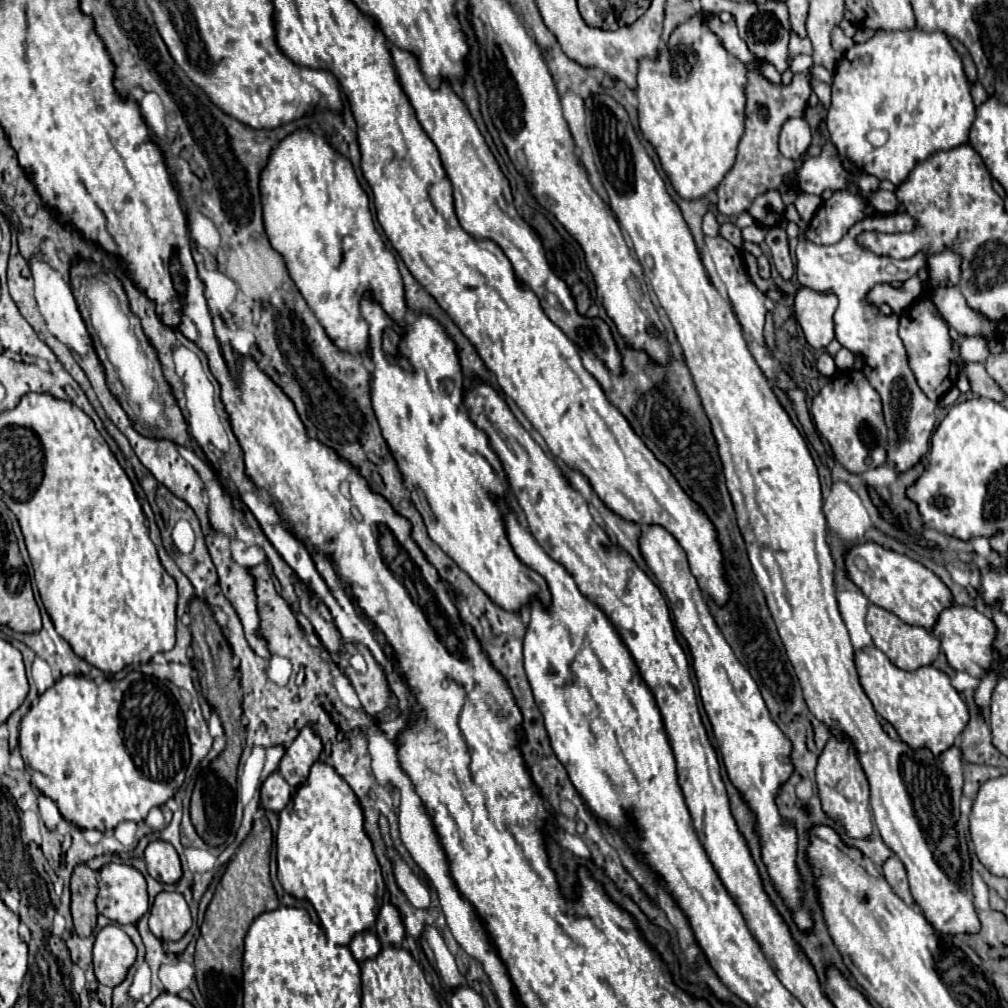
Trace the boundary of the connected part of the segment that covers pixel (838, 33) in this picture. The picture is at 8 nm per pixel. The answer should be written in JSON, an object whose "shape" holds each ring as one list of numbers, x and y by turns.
{"shape":[[834,27,834,29,832,29,832,47,834,47,836,51,844,53,844,51,850,49,852,45,854,45,854,41,852,41,850,37,846,37,840,27]]}

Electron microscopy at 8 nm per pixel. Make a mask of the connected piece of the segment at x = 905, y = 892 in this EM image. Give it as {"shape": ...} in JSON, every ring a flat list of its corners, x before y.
{"shape":[[890,857,886,863,884,863,884,877,888,881,888,885,892,887,892,891,910,907,916,907,914,905,914,899,910,895,910,889,908,889,908,879,906,879,906,869,902,865,902,861,898,857]]}

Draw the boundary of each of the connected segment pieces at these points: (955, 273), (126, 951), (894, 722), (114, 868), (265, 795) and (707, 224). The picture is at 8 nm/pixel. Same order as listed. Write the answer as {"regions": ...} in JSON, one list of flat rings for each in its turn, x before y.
{"regions":[[[950,247,942,249,940,253,930,255,928,259,928,271,930,271,930,279,928,283,946,283,946,285,956,285,960,281,960,265,962,265,962,257,952,251]],[[106,925,96,933,94,973,102,985,116,987,118,983,122,983,134,959,136,947,118,925]],[[878,647,856,649,854,663,860,683,876,713,898,731,900,739,906,745,910,745,912,749,926,747,934,755,940,755,954,745,956,737,968,723,968,707,958,691,950,685,946,673,934,669,932,665,920,667,916,671,902,671,892,665]],[[108,863,98,871,98,913,118,923,136,923,148,911,144,875,122,863]],[[274,771,260,787,260,803,264,809,270,809,274,813,282,811,282,807,286,807,286,803,290,801,290,785,282,779,282,775,278,771]],[[706,211,704,219,702,219,702,231,704,231,704,235,718,235,718,221,712,211]]]}

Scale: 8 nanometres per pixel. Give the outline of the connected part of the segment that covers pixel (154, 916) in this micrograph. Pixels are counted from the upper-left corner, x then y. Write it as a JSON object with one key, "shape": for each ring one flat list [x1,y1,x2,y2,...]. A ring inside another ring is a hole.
{"shape":[[176,891,158,893,150,909,150,931,158,939,178,941,190,927,192,917,182,893]]}

